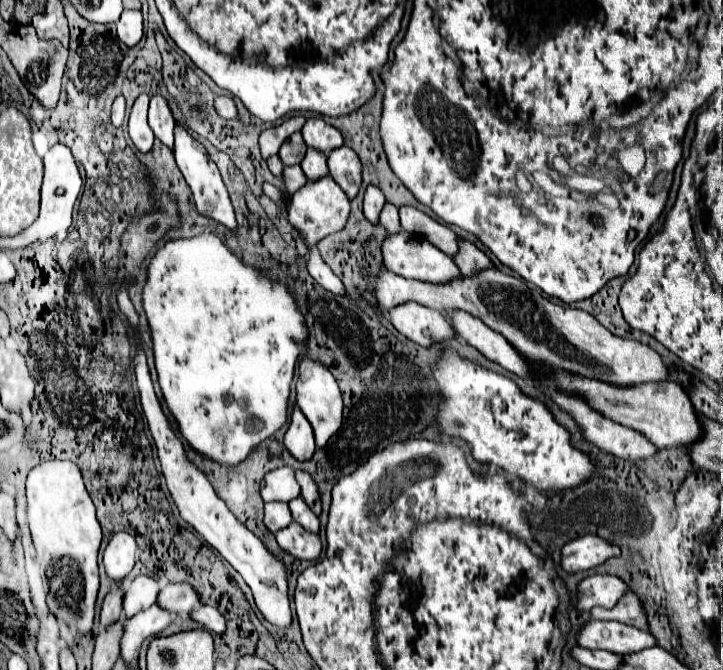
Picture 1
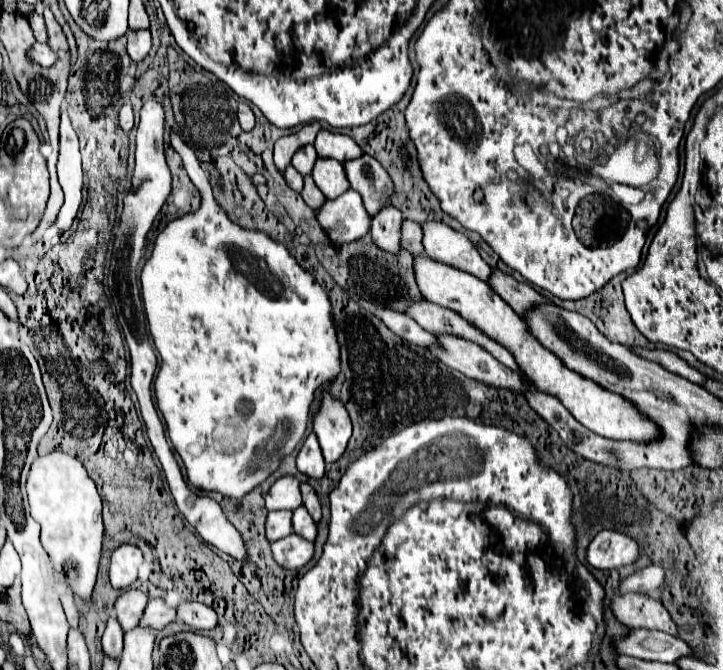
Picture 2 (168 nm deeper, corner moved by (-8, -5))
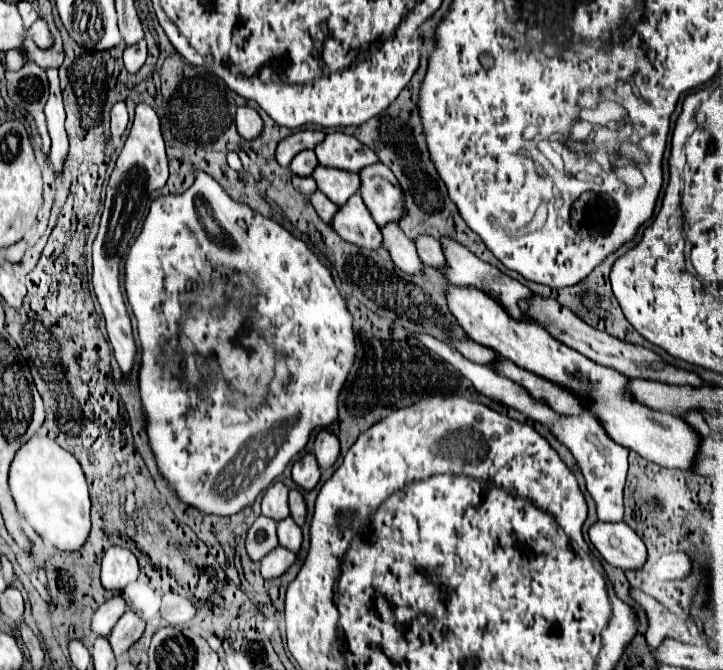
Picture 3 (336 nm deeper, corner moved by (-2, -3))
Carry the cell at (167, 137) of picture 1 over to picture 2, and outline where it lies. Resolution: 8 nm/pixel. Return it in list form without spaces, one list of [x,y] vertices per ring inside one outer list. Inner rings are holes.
[[[178,133],[170,135],[170,145],[182,157],[184,169],[188,171],[188,177],[192,179],[192,183],[200,189],[202,207],[196,213],[188,213],[188,215],[174,219],[172,223],[166,225],[166,229],[156,237],[152,257],[146,261],[142,275],[140,275],[148,331],[154,339],[154,345],[156,345],[160,357],[162,357],[162,365],[160,365],[160,371],[158,371],[158,377],[154,383],[154,391],[156,391],[156,399],[158,399],[158,409],[162,411],[166,425],[168,425],[168,437],[170,437],[174,449],[178,451],[178,455],[184,459],[184,465],[188,471],[188,481],[198,489],[218,491],[224,497],[238,499],[238,497],[244,497],[254,487],[258,487],[278,467],[280,459],[284,455],[288,455],[302,441],[304,431],[306,431],[306,421],[308,421],[308,407],[314,399],[314,391],[318,387],[322,387],[324,383],[332,381],[340,369],[340,347],[336,341],[334,323],[330,321],[330,299],[326,297],[324,289],[314,281],[314,277],[310,273],[306,273],[296,263],[294,257],[290,257],[288,249],[282,243],[272,241],[266,233],[246,231],[246,229],[240,229],[238,225],[234,225],[226,217],[226,213],[218,205],[218,201],[214,199],[210,179],[206,177],[206,173],[202,173],[200,161],[196,159],[194,151],[180,139]],[[278,429],[286,429],[286,437],[282,439],[282,447],[280,449],[266,449],[266,443],[270,443],[274,439]]]

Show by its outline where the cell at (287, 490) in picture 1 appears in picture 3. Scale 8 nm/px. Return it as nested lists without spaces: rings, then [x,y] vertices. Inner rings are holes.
[[[272,483],[262,499],[262,515],[282,521],[288,517],[288,487],[284,483]]]

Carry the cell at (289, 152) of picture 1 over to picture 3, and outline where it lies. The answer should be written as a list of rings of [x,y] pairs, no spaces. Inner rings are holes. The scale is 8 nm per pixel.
[[[300,151],[300,155],[296,155],[296,159],[292,159],[290,163],[290,169],[300,177],[310,177],[316,167],[318,167],[318,159],[314,151]]]

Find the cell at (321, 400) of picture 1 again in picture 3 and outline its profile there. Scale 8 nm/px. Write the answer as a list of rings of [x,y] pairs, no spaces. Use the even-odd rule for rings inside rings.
[[[320,431],[314,441],[314,457],[318,461],[318,467],[324,471],[336,463],[340,455],[340,443],[330,431]]]

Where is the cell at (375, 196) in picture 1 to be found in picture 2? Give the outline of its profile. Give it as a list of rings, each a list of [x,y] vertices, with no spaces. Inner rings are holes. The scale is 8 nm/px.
[[[386,205],[372,217],[372,239],[380,249],[386,251],[400,251],[400,223],[402,223],[402,213]]]

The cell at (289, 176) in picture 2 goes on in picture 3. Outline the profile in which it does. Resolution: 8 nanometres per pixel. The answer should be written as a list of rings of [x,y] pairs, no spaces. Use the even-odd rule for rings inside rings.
[[[294,175],[294,177],[292,177],[292,185],[294,185],[294,189],[298,189],[298,191],[300,191],[302,195],[306,195],[306,197],[318,191],[316,181],[314,181],[312,177],[298,177],[298,175]]]

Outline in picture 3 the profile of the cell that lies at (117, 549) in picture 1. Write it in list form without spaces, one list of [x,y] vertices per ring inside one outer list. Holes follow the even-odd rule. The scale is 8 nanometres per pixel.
[[[110,547],[102,559],[102,585],[108,591],[122,591],[128,583],[138,579],[138,561],[132,551]]]

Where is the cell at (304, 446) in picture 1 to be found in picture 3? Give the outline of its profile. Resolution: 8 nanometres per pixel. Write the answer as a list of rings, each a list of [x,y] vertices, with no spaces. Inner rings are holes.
[[[312,453],[304,455],[302,459],[298,459],[294,463],[294,467],[292,467],[292,479],[304,491],[310,491],[310,489],[314,489],[318,485],[318,481],[320,481],[320,469],[318,469],[318,463],[316,463],[316,459],[314,459]]]

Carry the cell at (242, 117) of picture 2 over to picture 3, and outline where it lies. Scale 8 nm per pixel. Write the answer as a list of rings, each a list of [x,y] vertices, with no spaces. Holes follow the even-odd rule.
[[[248,105],[238,107],[234,121],[236,121],[238,133],[240,133],[244,139],[250,139],[250,141],[256,139],[256,137],[260,137],[262,129],[264,129],[264,121],[262,121],[262,117],[258,115],[258,111],[252,109],[252,107],[248,107]]]

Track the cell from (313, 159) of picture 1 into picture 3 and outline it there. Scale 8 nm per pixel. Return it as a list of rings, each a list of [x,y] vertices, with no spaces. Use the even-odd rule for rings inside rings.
[[[316,167],[312,175],[318,183],[318,189],[332,199],[336,205],[344,205],[352,195],[360,193],[360,175],[348,171],[332,171],[326,167]]]

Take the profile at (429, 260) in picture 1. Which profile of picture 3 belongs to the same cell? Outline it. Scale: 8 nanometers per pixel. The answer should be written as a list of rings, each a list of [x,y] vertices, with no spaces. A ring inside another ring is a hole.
[[[450,285],[448,307],[456,315],[468,337],[476,343],[494,349],[518,367],[524,367],[536,375],[544,375],[544,379],[564,383],[566,387],[580,391],[580,395],[592,395],[590,411],[604,419],[604,427],[608,427],[608,435],[612,435],[616,443],[628,447],[630,451],[636,451],[644,459],[662,467],[692,471],[700,449],[698,433],[680,417],[660,415],[658,411],[648,411],[648,407],[640,407],[640,403],[632,403],[632,399],[624,399],[622,393],[626,377],[622,373],[594,363],[586,355],[554,339],[544,327],[536,323],[516,323],[508,313],[504,313],[504,307],[500,307],[496,299],[490,299],[490,295],[484,295],[474,287]]]

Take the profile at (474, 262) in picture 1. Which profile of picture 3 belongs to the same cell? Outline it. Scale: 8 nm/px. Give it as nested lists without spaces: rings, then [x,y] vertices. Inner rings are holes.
[[[534,297],[528,303],[520,303],[520,307],[524,307],[524,311],[528,311],[528,315],[532,315],[532,319],[536,319],[548,333],[552,333],[552,337],[562,339],[562,343],[568,343],[568,347],[588,355],[592,361],[612,367],[620,373],[624,373],[626,377],[642,377],[642,379],[656,379],[656,381],[664,381],[664,383],[696,383],[696,387],[706,385],[698,375],[690,373],[690,371],[682,371],[682,369],[674,369],[672,365],[664,363],[654,351],[644,349],[640,345],[632,345],[632,343],[624,343],[616,337],[604,335],[602,331],[596,331],[594,327],[588,327],[580,317],[576,317],[570,309],[562,307],[560,303],[556,303],[554,299],[544,299],[544,297]]]

